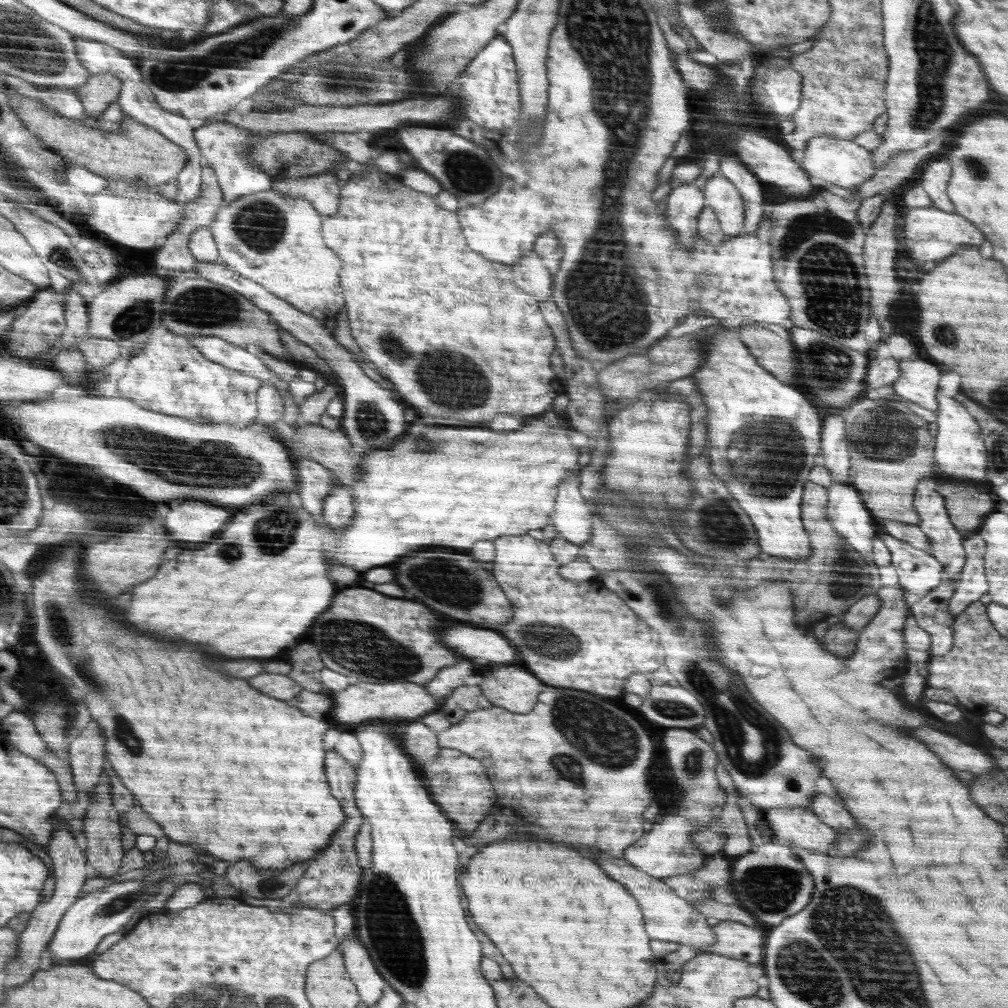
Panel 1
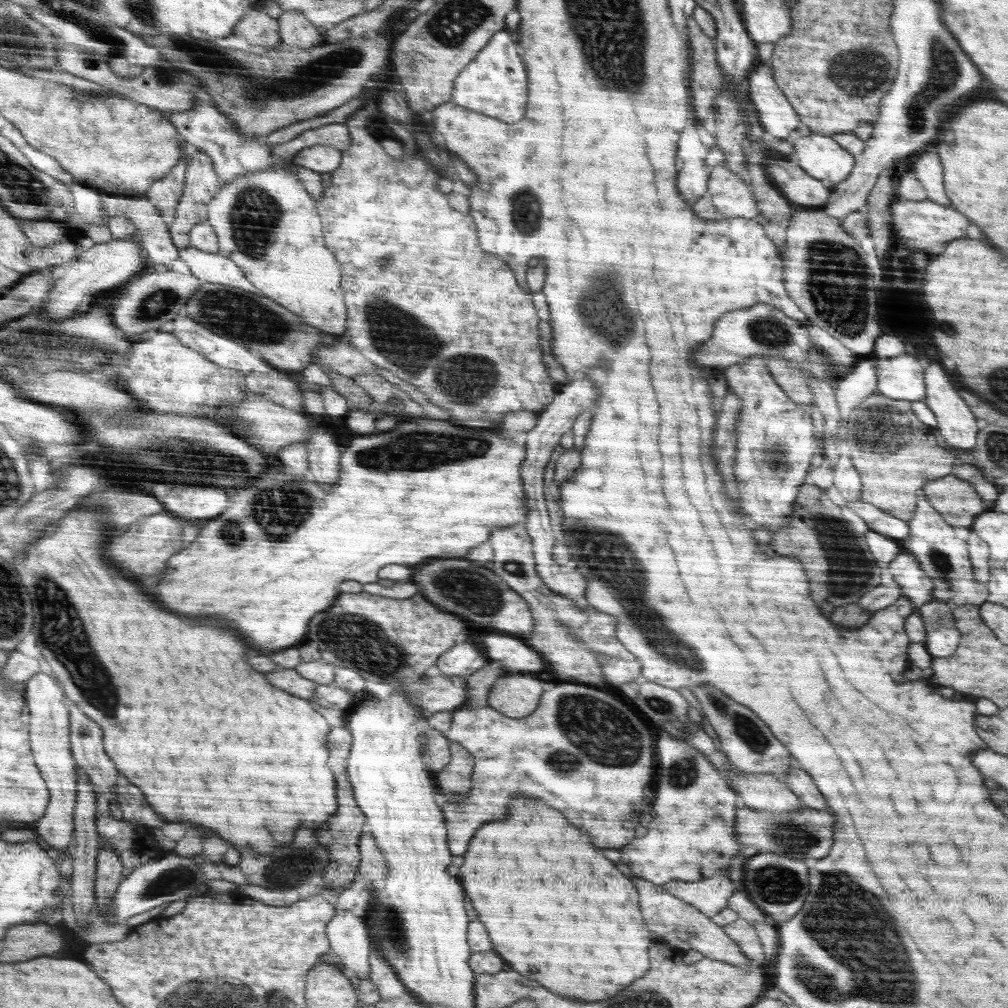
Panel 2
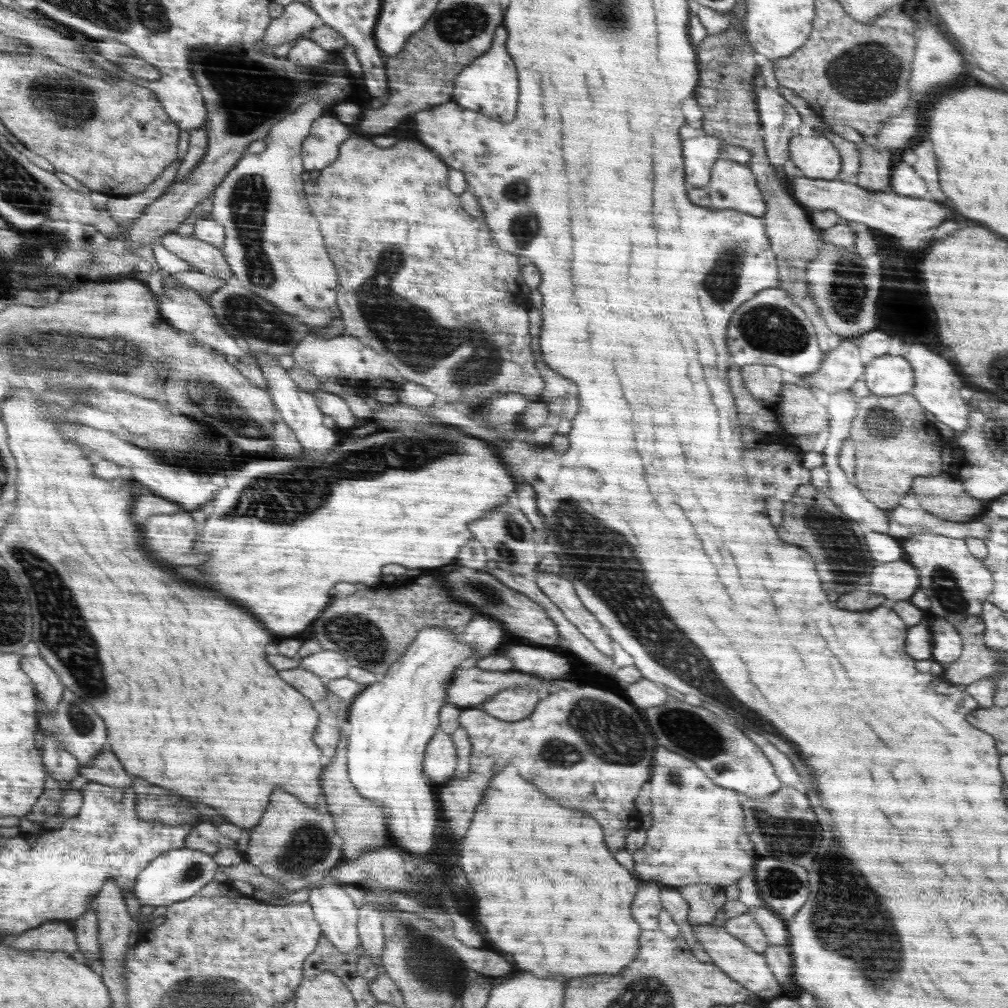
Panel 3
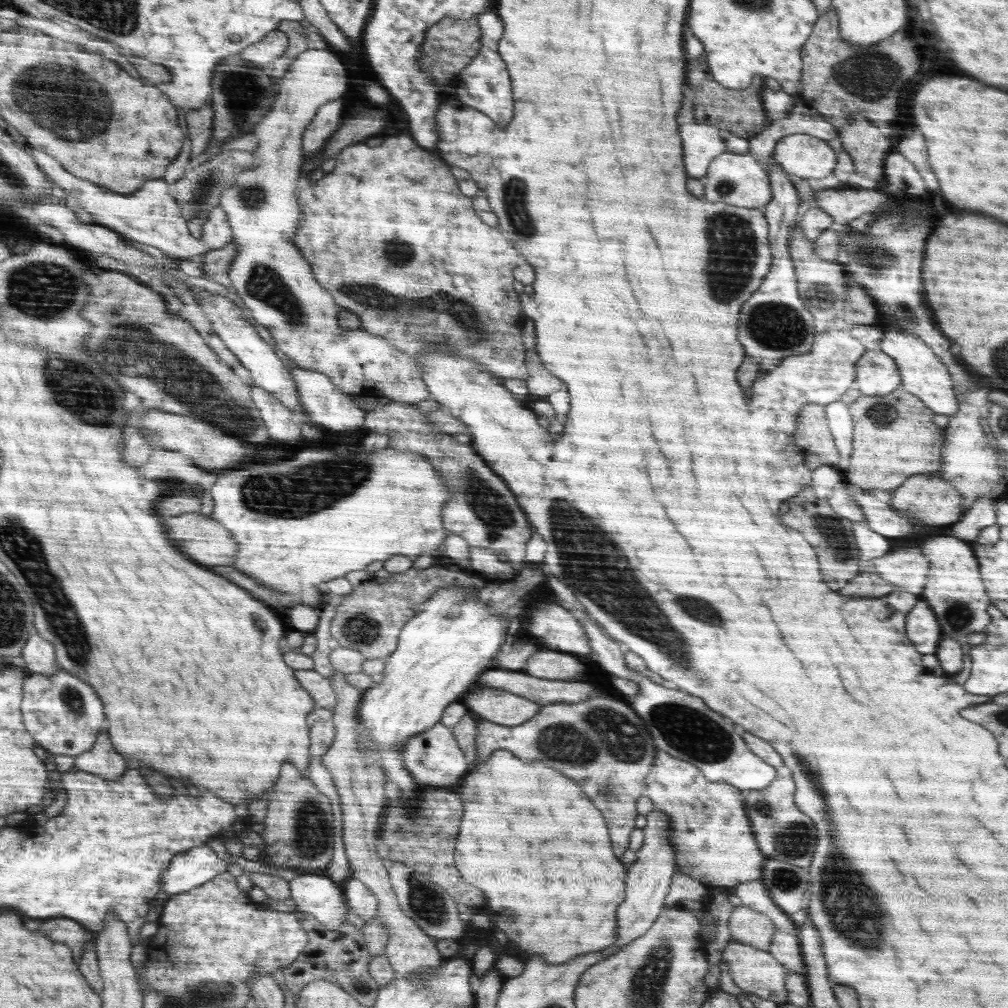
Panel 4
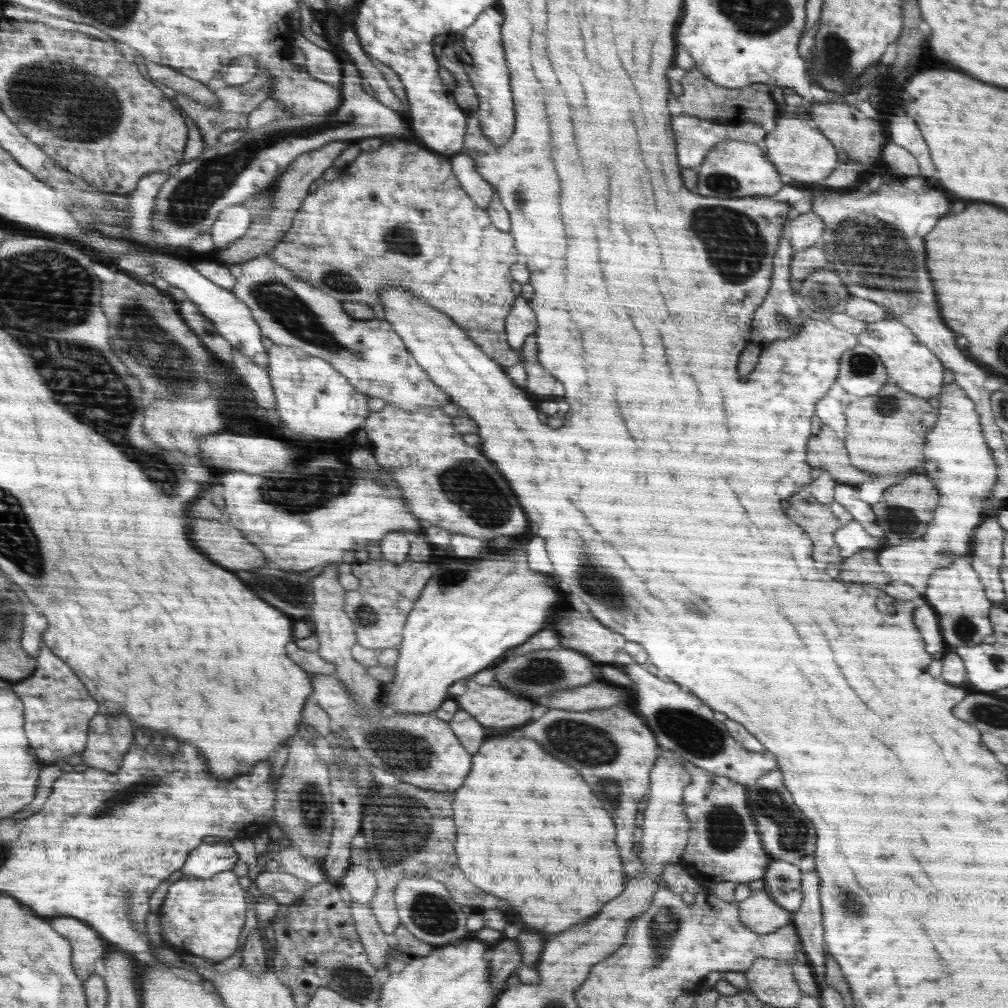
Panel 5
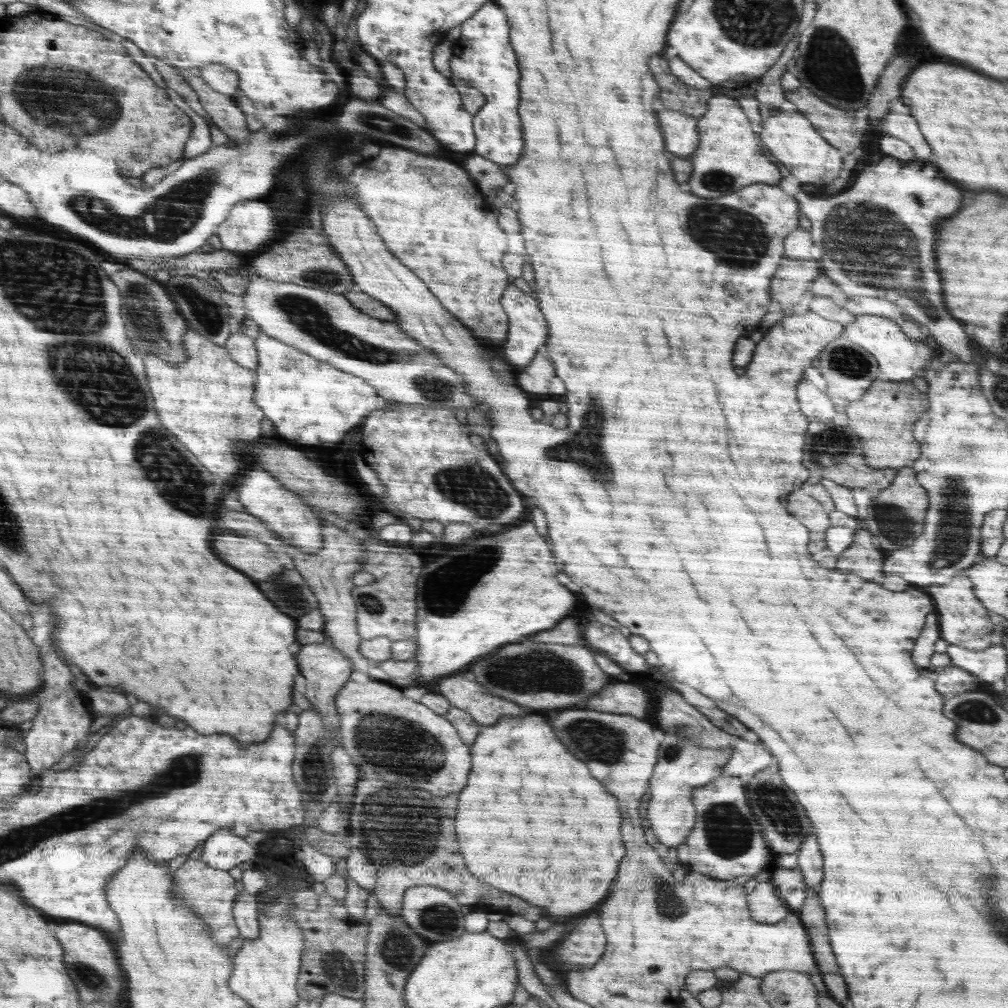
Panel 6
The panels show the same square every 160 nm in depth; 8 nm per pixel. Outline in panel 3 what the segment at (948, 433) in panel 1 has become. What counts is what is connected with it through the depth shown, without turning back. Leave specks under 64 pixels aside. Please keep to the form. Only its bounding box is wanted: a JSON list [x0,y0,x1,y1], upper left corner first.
[903,344,970,437]

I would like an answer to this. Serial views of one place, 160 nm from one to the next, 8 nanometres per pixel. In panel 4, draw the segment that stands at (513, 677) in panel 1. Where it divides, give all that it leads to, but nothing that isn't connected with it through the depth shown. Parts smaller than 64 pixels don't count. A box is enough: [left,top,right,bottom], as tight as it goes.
[463,689,540,726]

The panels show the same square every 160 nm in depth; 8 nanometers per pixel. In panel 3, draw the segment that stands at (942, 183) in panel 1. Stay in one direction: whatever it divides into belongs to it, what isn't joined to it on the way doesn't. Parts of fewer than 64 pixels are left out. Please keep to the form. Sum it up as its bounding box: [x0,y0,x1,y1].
[910,140,946,200]

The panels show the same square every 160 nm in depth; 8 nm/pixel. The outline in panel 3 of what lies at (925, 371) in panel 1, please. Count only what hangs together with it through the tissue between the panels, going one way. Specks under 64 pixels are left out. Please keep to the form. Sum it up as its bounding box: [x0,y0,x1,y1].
[864,354,914,396]

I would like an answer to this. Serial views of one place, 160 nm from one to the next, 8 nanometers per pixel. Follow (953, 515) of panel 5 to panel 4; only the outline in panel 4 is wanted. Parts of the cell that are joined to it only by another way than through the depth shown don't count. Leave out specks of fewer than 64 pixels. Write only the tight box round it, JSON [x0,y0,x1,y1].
[866,388,1002,594]

